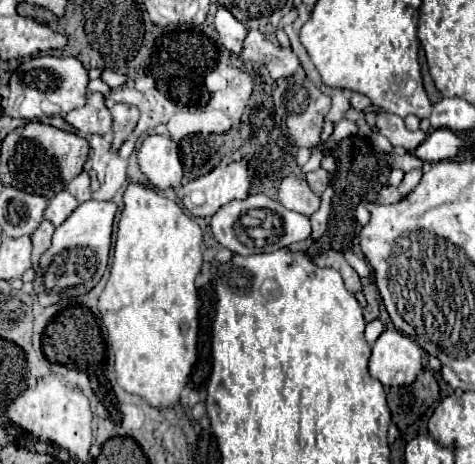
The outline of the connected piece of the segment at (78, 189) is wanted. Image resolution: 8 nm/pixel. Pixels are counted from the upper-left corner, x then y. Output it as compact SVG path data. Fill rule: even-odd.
M82 171L80 175L76 175L76 177L68 183L66 189L78 199L78 203L84 203L84 201L92 199L92 191L90 191L90 175L88 175L86 171Z

